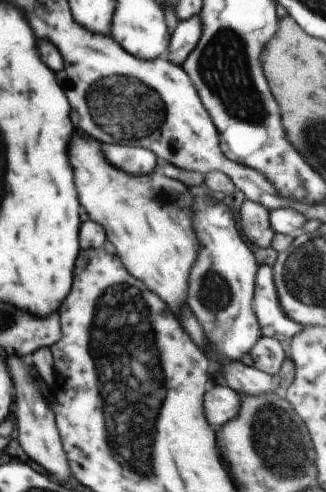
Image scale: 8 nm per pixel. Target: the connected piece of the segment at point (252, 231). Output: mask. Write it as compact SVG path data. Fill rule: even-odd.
M244 199L240 207L240 232L250 244L260 248L268 248L272 240L273 230L270 228L267 208L261 204L256 204L251 200Z

